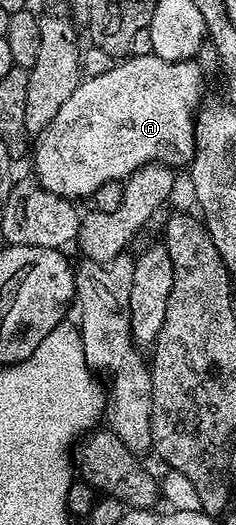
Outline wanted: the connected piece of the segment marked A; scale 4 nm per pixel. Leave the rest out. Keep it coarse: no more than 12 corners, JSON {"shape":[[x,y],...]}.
{"shape":[[196,59],[82,79],[32,145],[36,183],[89,196],[188,165]]}

